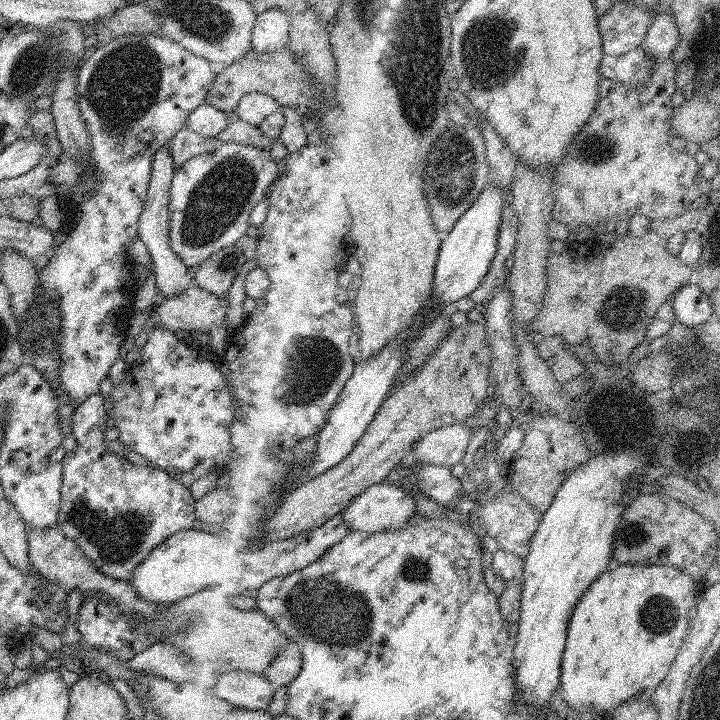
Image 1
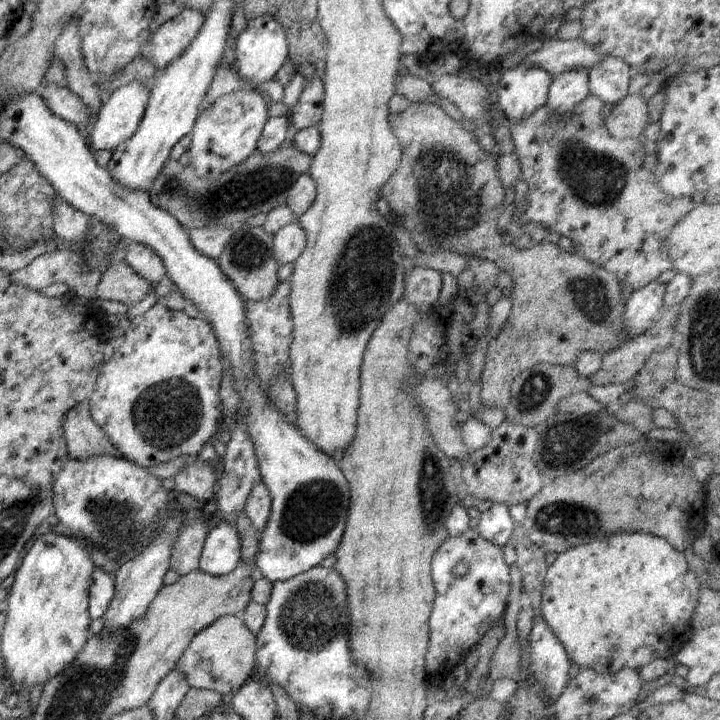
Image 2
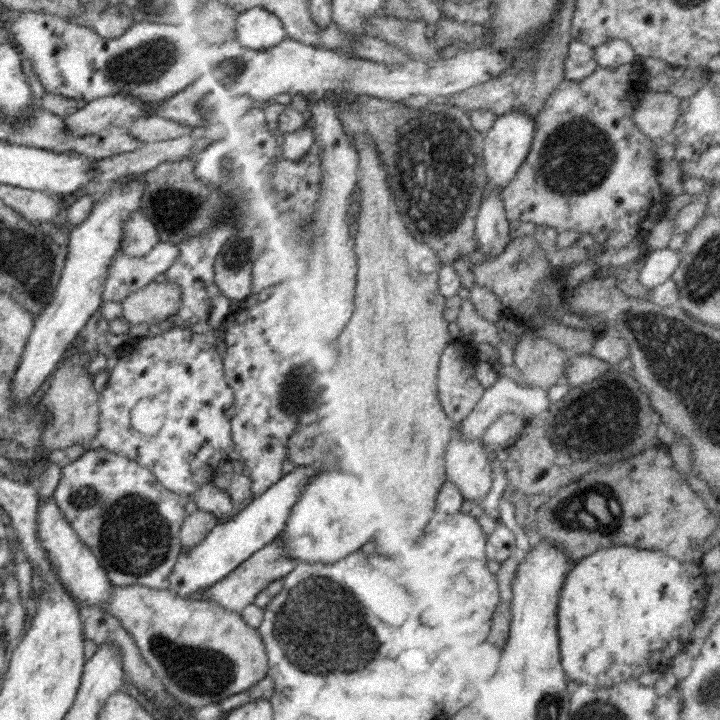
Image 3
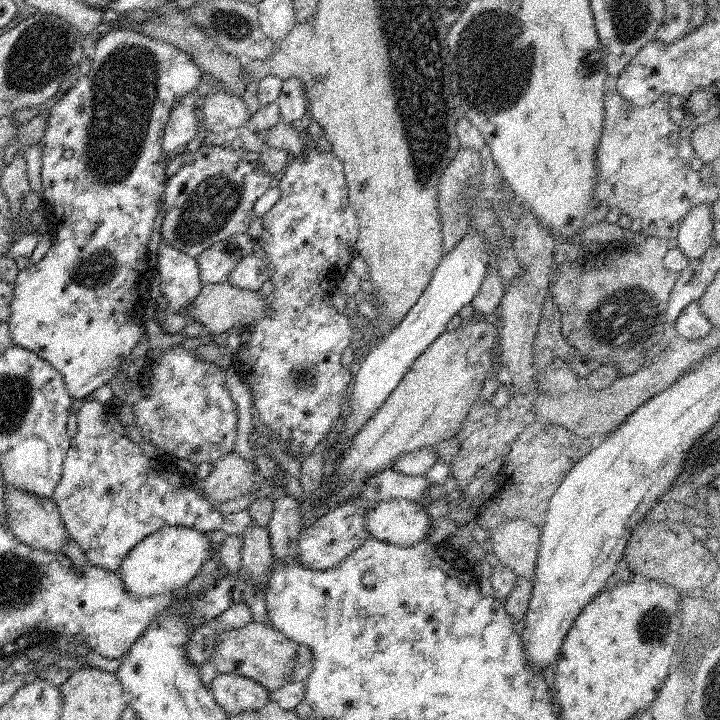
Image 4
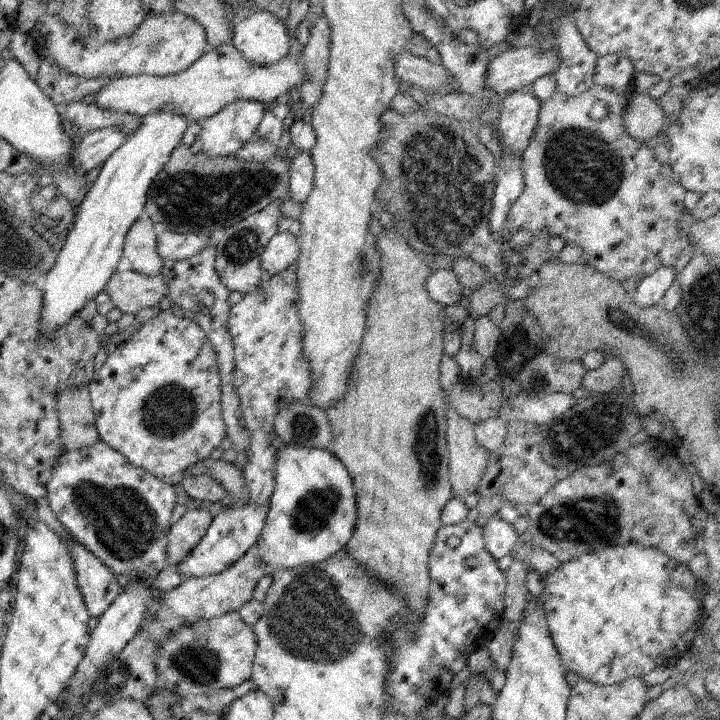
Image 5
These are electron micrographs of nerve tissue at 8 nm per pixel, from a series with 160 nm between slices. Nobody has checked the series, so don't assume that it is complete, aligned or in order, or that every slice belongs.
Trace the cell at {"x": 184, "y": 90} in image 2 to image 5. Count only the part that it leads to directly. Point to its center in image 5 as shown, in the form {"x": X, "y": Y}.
{"x": 96, "y": 240}

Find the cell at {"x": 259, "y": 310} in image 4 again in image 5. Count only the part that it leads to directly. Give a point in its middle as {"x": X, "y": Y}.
{"x": 131, "y": 291}

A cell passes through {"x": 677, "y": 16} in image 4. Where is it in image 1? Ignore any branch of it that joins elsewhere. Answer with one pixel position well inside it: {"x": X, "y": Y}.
{"x": 622, "y": 164}

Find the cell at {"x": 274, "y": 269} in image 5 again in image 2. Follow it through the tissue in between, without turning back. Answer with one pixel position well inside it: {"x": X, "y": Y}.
{"x": 289, "y": 244}

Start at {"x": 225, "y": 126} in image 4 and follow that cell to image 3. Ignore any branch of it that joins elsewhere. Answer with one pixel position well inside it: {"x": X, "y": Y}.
{"x": 149, "y": 130}

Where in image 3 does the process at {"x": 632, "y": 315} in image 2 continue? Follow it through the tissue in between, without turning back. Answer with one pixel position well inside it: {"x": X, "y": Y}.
{"x": 661, "y": 265}

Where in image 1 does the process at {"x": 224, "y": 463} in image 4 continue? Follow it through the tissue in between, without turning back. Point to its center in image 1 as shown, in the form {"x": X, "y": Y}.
{"x": 214, "y": 508}

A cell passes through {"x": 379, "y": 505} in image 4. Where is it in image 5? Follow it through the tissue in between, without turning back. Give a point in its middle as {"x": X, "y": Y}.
{"x": 313, "y": 512}

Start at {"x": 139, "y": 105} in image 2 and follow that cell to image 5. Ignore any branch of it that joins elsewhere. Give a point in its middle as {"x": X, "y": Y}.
{"x": 91, "y": 153}

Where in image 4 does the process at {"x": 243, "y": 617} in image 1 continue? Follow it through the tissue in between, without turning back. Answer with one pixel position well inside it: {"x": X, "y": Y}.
{"x": 260, "y": 652}

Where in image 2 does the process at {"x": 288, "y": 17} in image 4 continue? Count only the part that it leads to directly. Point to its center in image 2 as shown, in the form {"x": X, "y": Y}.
{"x": 262, "y": 49}

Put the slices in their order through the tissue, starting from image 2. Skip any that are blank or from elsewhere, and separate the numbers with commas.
2, 5, 3, 1, 4

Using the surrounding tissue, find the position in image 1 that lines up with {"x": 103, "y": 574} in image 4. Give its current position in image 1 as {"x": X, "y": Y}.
{"x": 101, "y": 582}

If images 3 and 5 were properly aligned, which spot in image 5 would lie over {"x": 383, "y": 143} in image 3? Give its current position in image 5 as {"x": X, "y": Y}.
{"x": 386, "y": 150}

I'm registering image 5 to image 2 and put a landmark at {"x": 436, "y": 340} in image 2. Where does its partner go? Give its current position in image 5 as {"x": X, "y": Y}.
{"x": 436, "y": 340}

